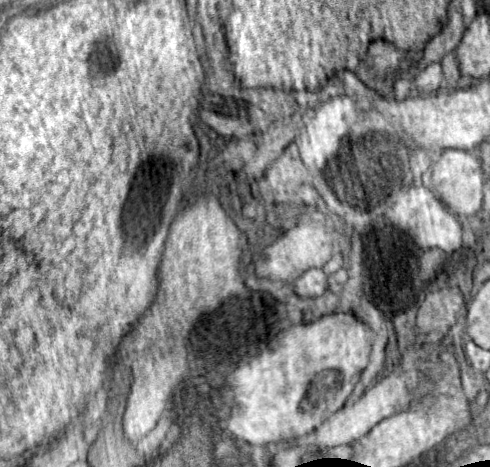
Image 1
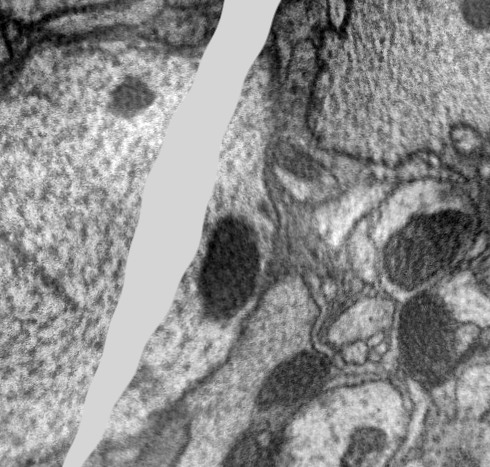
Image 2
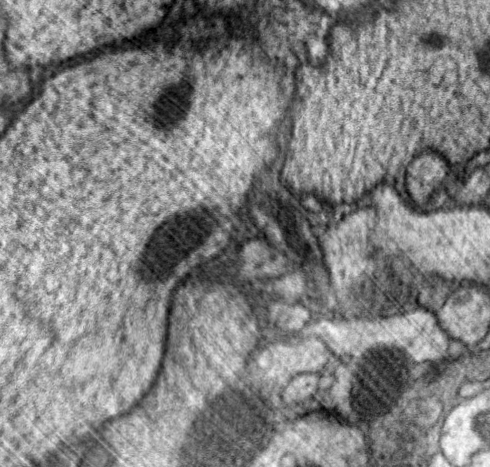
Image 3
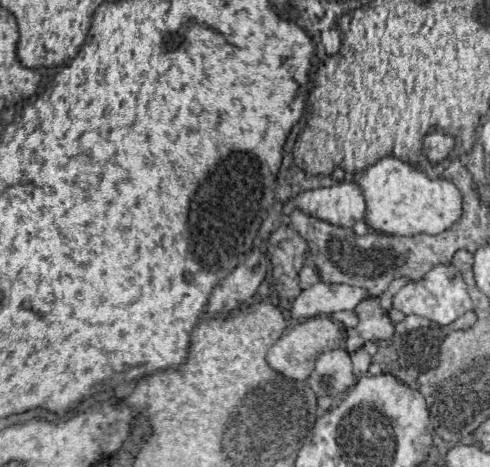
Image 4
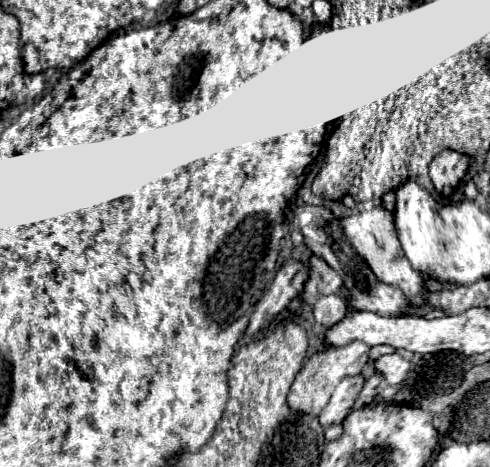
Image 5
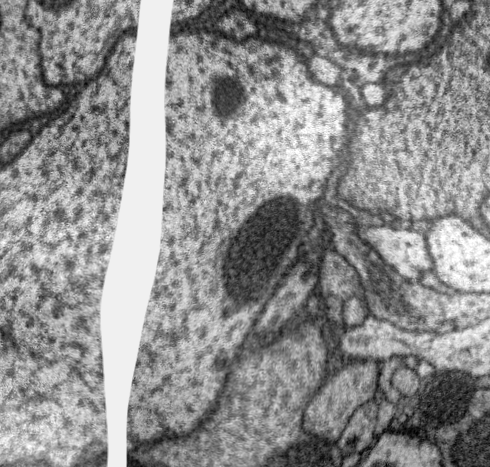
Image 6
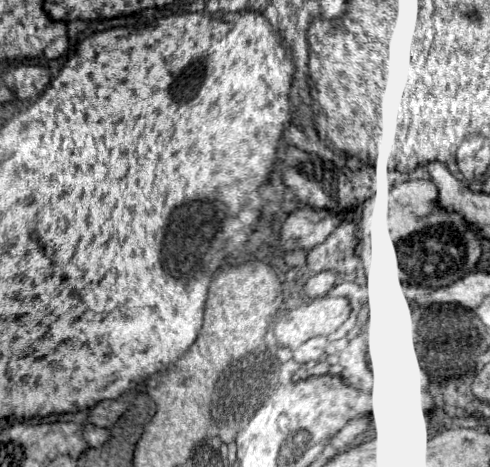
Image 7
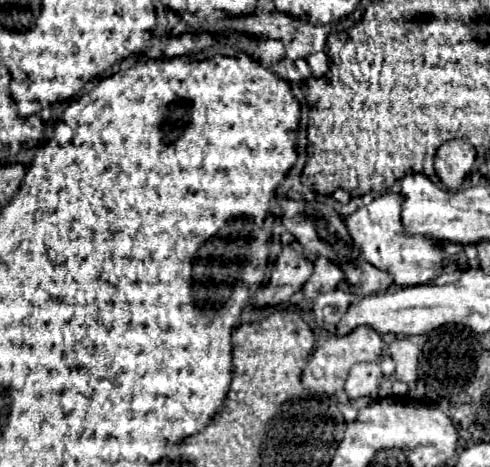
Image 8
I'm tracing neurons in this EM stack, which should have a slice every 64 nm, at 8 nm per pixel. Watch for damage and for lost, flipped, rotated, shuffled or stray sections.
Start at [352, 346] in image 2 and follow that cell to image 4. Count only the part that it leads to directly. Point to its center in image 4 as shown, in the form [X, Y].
[335, 372]

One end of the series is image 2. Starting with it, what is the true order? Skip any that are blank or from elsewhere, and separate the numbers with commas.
2, 1, 7, 3, 8, 5, 6, 4

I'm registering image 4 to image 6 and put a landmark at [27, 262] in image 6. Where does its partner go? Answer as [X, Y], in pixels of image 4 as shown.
[42, 234]

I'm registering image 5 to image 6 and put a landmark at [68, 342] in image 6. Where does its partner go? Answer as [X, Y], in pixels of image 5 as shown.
[112, 362]

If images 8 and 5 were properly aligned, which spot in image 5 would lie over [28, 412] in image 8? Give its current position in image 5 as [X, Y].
[26, 403]

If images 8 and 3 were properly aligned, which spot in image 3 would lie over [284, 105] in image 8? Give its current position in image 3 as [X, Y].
[277, 93]

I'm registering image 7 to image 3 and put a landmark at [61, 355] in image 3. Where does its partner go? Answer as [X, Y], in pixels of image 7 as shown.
[95, 321]

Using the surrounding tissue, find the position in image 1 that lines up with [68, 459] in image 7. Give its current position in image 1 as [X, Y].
[79, 464]

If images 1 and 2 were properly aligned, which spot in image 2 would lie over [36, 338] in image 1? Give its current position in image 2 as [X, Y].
[59, 368]

